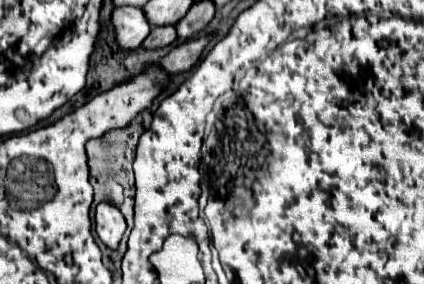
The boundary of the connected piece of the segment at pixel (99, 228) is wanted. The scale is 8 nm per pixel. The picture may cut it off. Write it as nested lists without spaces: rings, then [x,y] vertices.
[[[100,202],[96,206],[96,234],[100,236],[100,240],[108,248],[116,250],[124,230],[126,230],[126,220],[122,212],[110,202]]]

